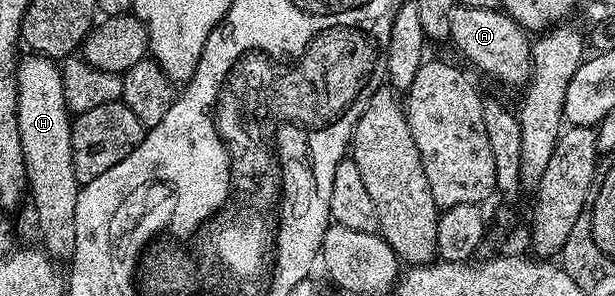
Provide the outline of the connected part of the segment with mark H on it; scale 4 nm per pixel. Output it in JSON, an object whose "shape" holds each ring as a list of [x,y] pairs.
{"shape":[[[41,56],[23,57],[18,63],[18,127],[20,144],[24,144],[26,181],[29,193],[34,194],[34,214],[38,217],[38,230],[42,233],[41,245],[55,260],[69,260],[76,248],[76,196],[79,184],[72,168],[72,136],[70,128],[72,115],[64,100],[62,71],[49,58]]]}

